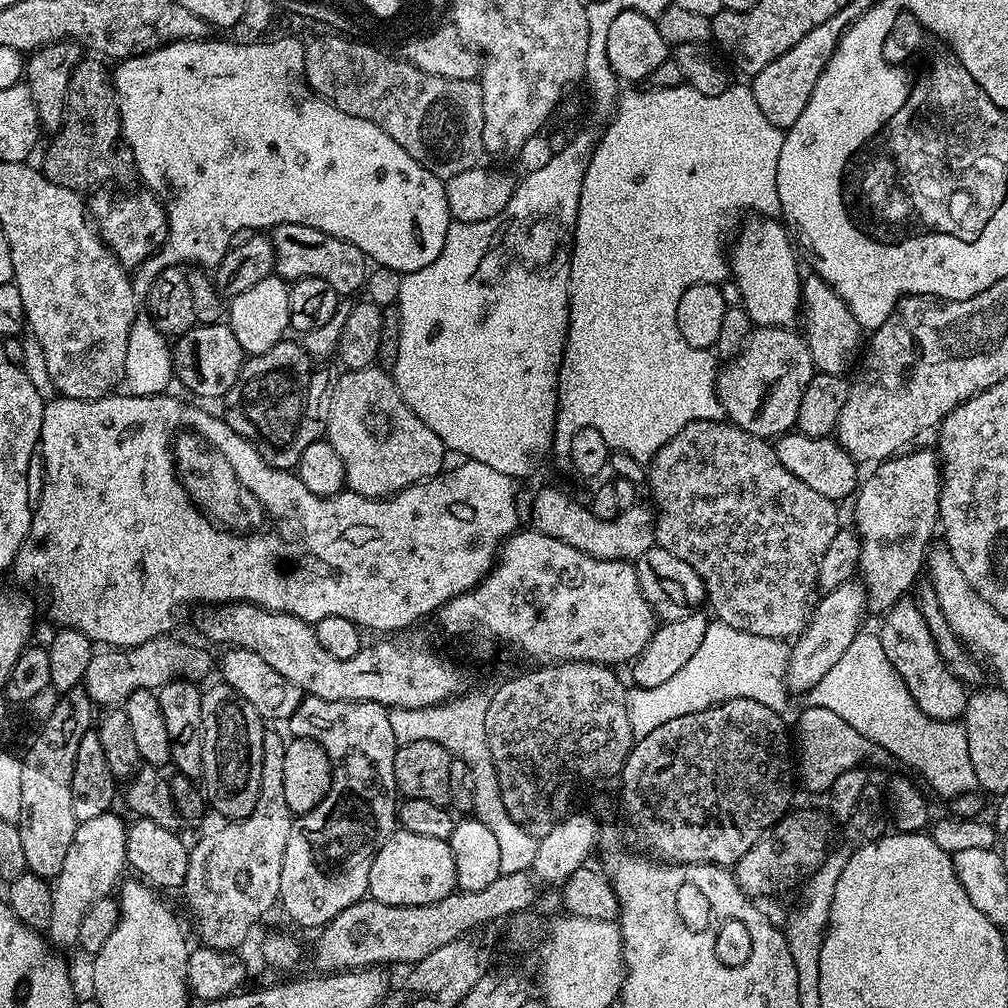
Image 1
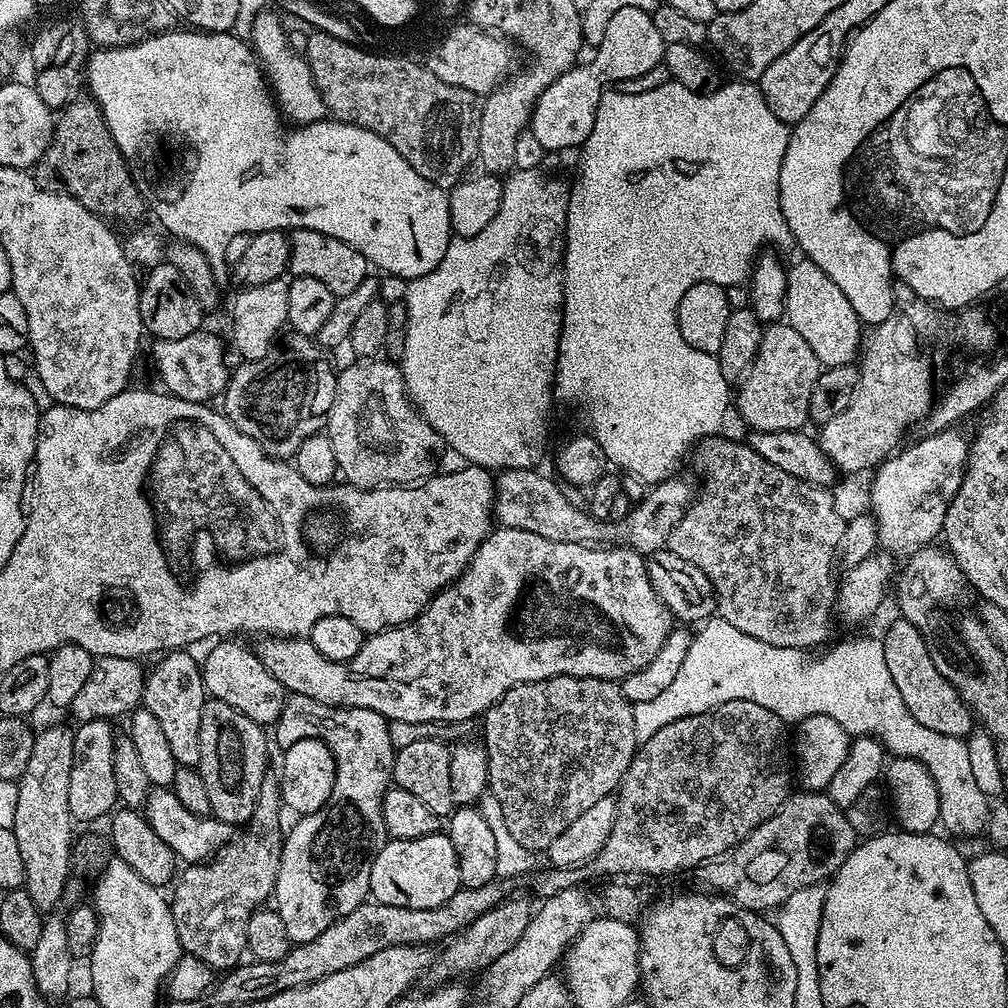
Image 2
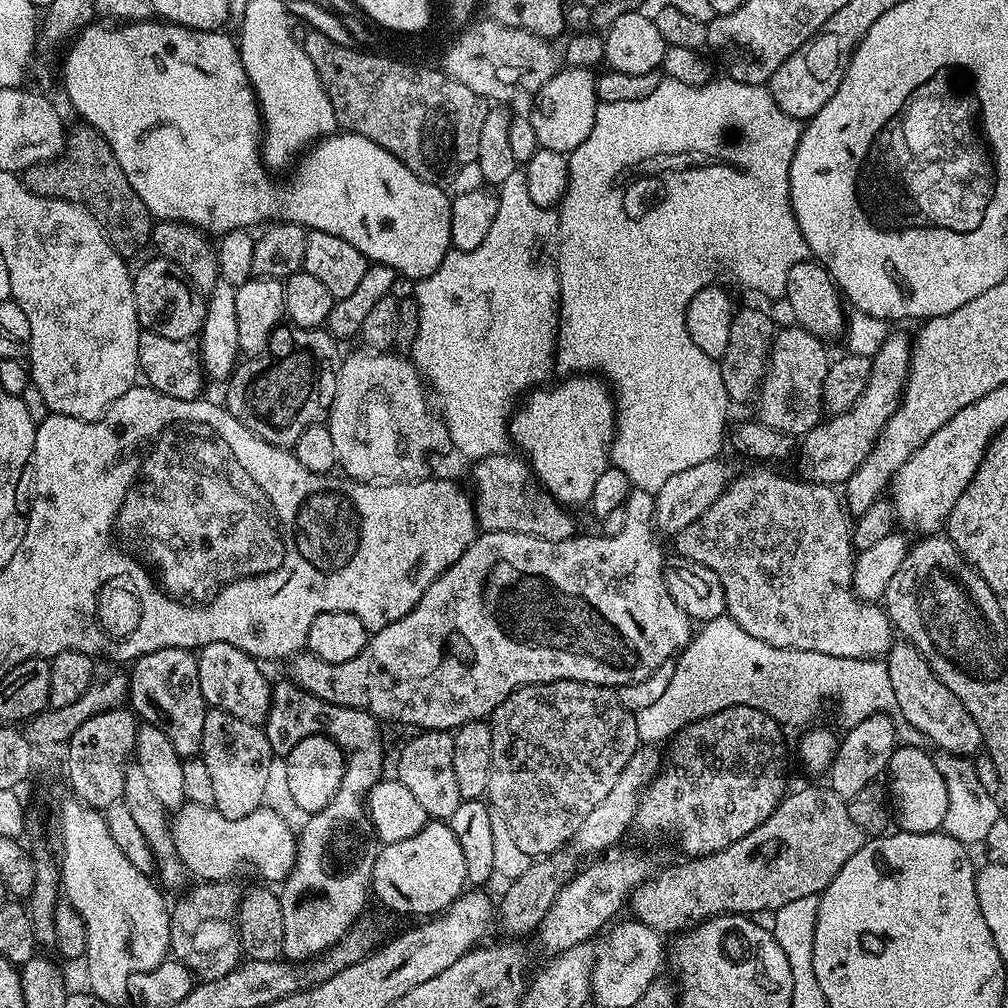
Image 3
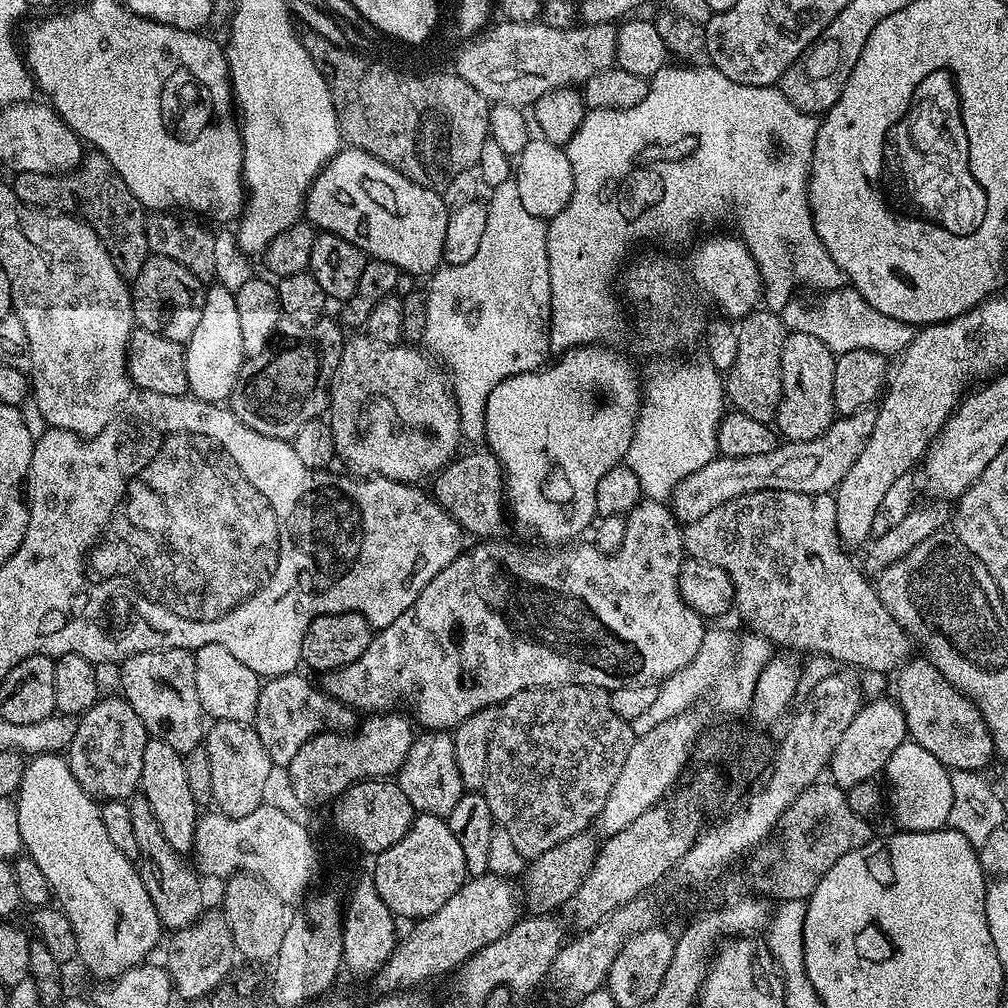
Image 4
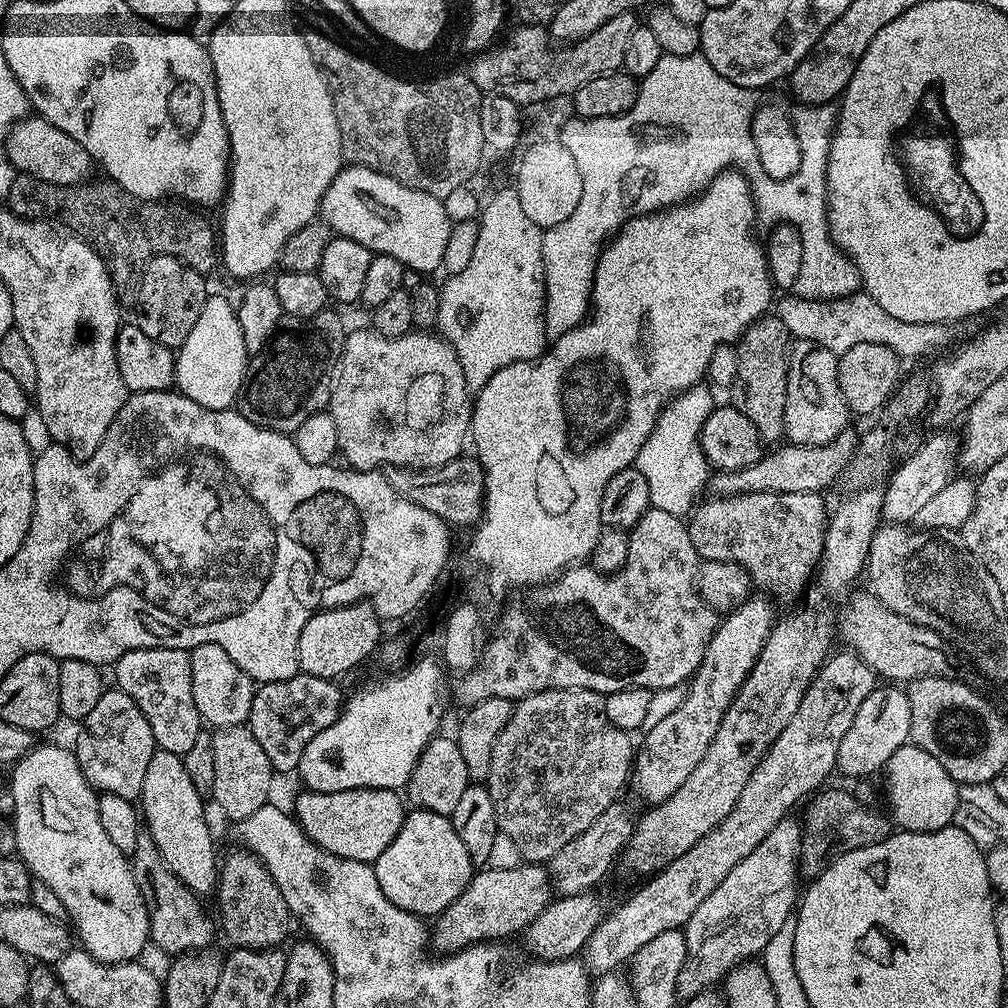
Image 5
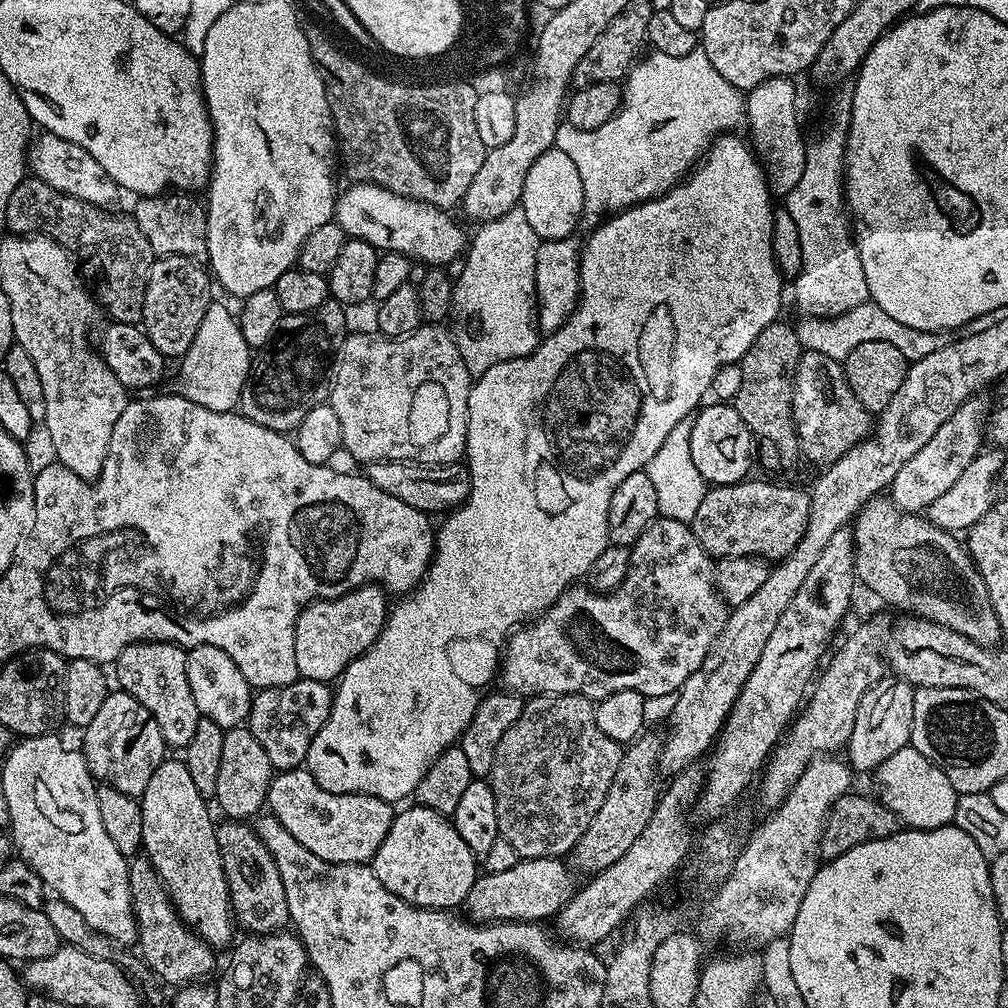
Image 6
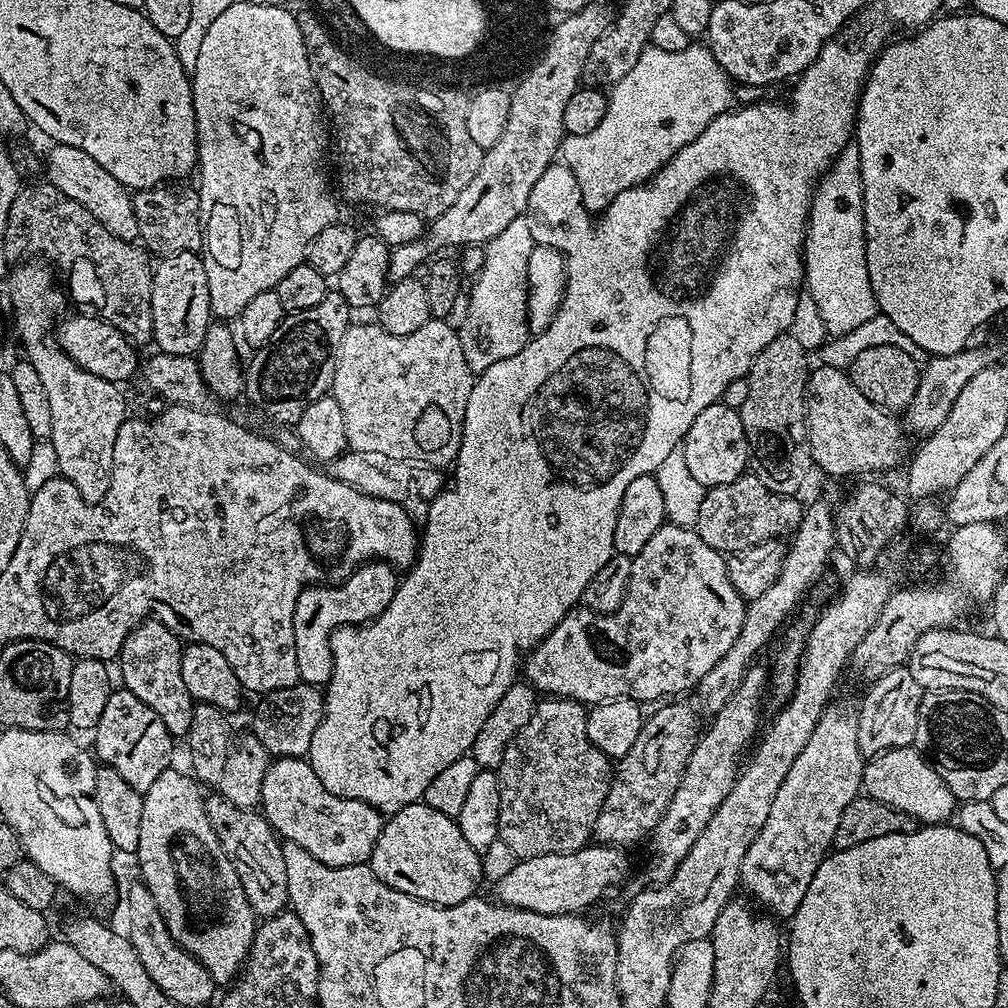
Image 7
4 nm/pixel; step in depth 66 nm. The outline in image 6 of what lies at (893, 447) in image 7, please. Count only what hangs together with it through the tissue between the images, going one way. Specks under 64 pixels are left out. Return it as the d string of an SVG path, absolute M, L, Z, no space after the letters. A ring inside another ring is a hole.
M805 351L800 357L794 378L794 426L800 439L803 459L827 466L842 458L856 444L868 439L874 428L874 416L854 398L854 390L844 377L841 361L826 354Z

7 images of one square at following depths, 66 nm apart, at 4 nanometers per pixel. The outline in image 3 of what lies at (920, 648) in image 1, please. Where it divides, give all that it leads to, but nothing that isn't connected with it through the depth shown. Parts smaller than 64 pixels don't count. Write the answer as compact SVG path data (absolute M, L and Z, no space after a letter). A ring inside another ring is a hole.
M907 642L893 643L886 653L886 663L890 674L890 686L894 686L894 698L899 715L904 715L901 716L903 723L914 726L914 730L922 733L929 745L937 744L935 747L939 751L949 752L951 756L972 758L981 751L982 734L978 730L978 722L974 722L974 718L970 718L970 710L966 710L966 706L962 706L962 702L958 702L958 698L950 694L950 690L946 690L946 686L934 674L926 658L922 658L915 646Z

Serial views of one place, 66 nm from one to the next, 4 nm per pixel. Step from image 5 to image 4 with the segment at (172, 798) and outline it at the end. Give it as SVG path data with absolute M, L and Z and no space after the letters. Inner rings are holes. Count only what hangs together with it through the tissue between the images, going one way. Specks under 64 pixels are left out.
M149 738L146 742L146 750L142 753L139 791L146 798L146 802L150 802L150 810L154 810L154 818L158 818L162 834L166 834L166 842L170 842L170 846L178 853L191 853L198 819L198 805L194 794L190 794L190 785L186 783L183 755L171 746L166 746L162 739Z

